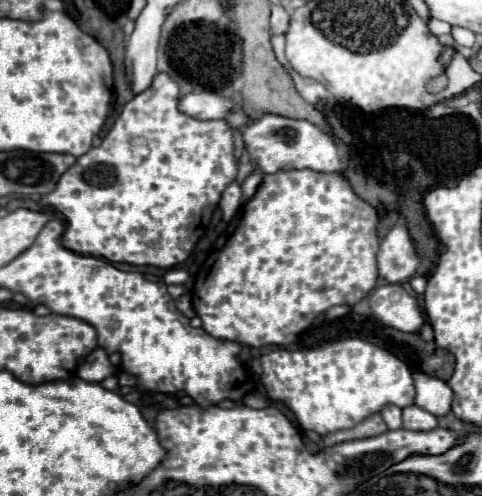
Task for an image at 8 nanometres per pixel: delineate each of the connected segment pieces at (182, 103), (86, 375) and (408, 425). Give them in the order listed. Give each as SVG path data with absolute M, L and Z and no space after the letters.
M199 91L199 93L189 93L179 99L179 111L195 117L195 119L223 119L233 107L231 99L221 97L219 93L209 93Z
M103 347L93 349L77 369L77 377L81 377L87 383L101 383L114 373L114 367L109 361L109 355L107 355L107 351Z
M409 405L403 409L403 429L413 429L413 431L429 431L437 427L437 417L427 413L425 409L417 405Z

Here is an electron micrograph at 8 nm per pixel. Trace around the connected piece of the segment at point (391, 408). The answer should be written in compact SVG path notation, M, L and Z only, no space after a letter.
M387 405L381 409L381 417L387 423L387 429L399 429L401 427L401 409L395 405Z

